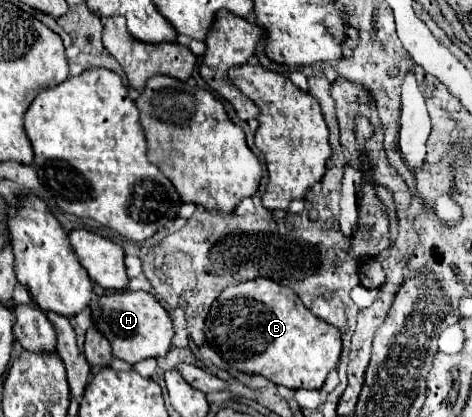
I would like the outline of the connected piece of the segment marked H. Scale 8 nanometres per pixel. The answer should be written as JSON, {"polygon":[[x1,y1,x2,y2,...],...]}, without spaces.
{"polygon":[[121,292,113,296,101,296,93,310,93,324,107,336,113,348,113,356,129,364,137,364,145,358,165,356,171,350,171,340,175,336,173,322,167,310,147,292]]}

